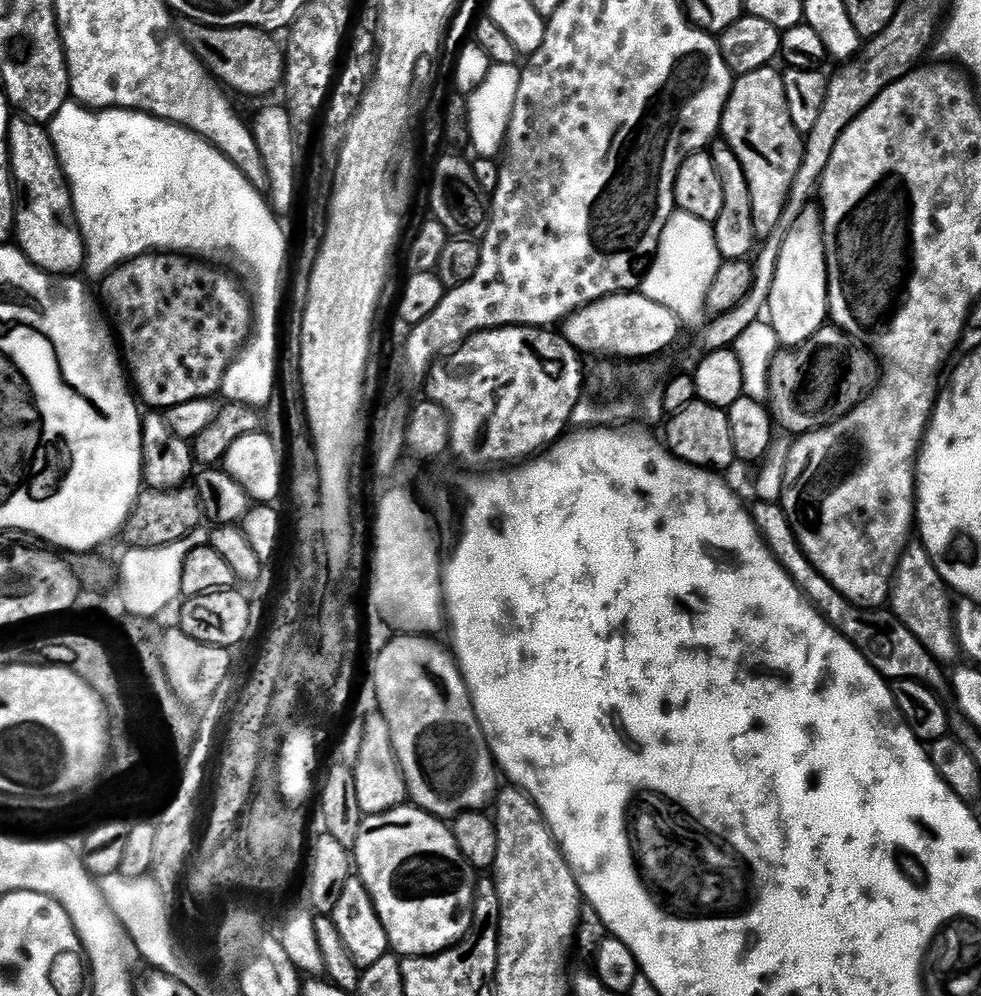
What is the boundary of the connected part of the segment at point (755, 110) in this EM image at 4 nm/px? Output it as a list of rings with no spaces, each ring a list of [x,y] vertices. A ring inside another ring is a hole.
[[[779,67],[759,68],[733,79],[732,93],[724,107],[722,139],[732,147],[738,162],[742,162],[742,170],[750,186],[753,230],[757,237],[767,238],[780,227],[805,153],[805,137],[794,126],[794,118],[790,118],[784,73]]]

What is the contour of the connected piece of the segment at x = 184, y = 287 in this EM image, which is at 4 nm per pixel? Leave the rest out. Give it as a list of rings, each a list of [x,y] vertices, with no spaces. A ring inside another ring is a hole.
[[[167,250],[146,252],[117,265],[98,284],[131,387],[143,403],[161,410],[217,395],[229,364],[248,343],[254,328],[254,304],[243,286],[234,277],[190,257]]]

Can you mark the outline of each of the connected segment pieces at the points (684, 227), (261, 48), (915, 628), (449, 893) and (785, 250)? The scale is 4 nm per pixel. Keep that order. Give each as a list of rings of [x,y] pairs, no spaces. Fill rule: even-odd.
[[[677,210],[666,222],[660,248],[642,277],[642,293],[672,311],[681,325],[703,325],[710,282],[714,282],[714,274],[718,274],[721,263],[712,224],[702,218],[694,218],[694,214]]]
[[[181,19],[180,37],[225,89],[244,96],[268,96],[281,87],[286,71],[286,52],[276,45],[271,31],[262,28],[215,28],[197,20]]]
[[[919,542],[909,543],[896,567],[896,579],[892,581],[890,611],[900,619],[902,626],[906,626],[906,630],[910,630],[910,634],[914,634],[914,638],[918,638],[918,642],[922,642],[922,646],[926,646],[926,650],[930,650],[934,659],[944,666],[952,663],[955,665],[955,660],[962,656],[951,598],[953,599],[948,585],[938,574],[924,545]]]
[[[401,806],[360,821],[354,849],[354,868],[372,896],[388,935],[388,947],[404,958],[437,956],[457,944],[470,930],[476,905],[477,873],[462,858],[451,827],[441,817],[432,816],[415,806]]]
[[[805,206],[784,233],[774,286],[766,309],[770,326],[781,345],[804,344],[815,332],[825,327],[828,314],[828,252],[824,248],[824,217],[819,207]]]

